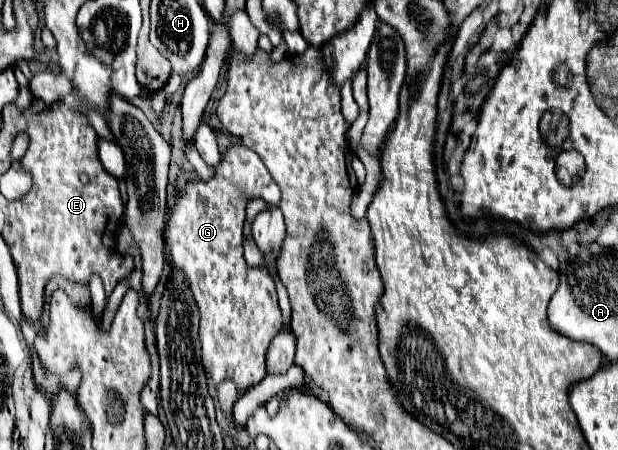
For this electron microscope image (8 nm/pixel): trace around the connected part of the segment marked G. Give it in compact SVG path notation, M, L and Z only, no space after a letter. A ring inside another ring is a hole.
M233 143L211 179L203 181L197 173L189 175L185 189L175 195L163 231L171 267L183 273L199 307L205 373L215 387L231 381L241 393L265 379L267 347L283 327L273 279L267 271L249 269L243 257L245 207L255 197L277 205L279 187L251 149L243 143Z

